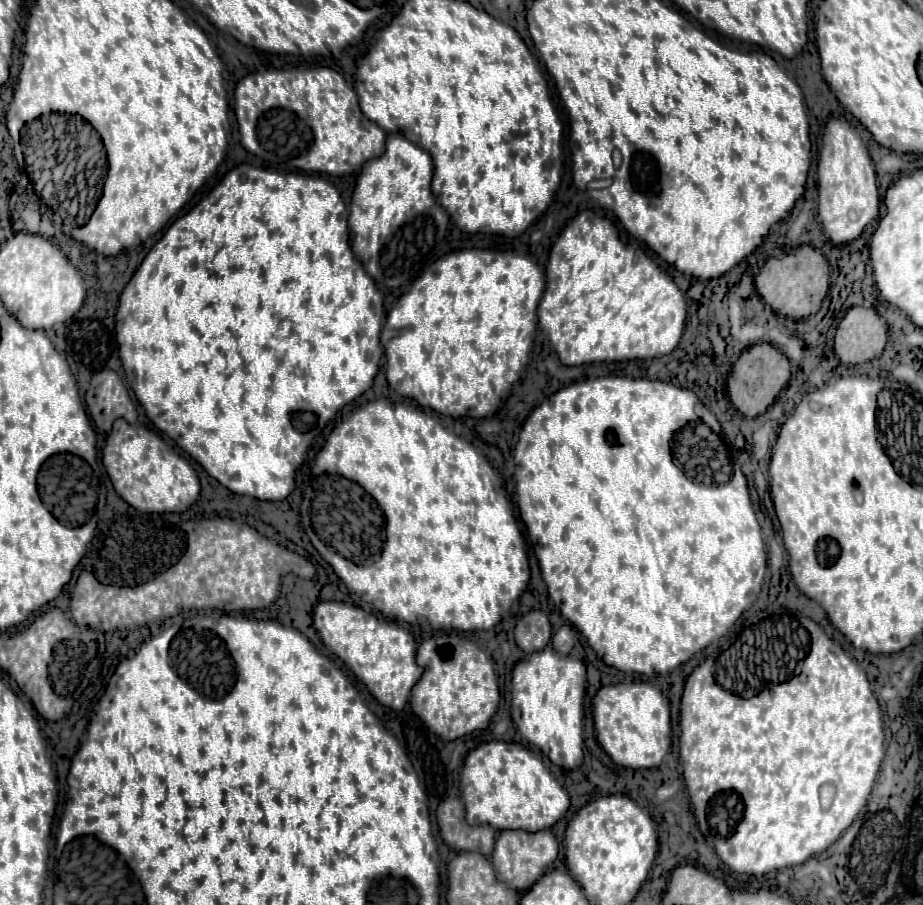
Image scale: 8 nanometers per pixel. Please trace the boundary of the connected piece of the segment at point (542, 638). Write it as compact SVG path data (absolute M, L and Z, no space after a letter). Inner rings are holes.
M529 611L517 621L517 625L515 625L515 643L525 653L533 653L535 649L543 649L549 641L551 641L551 625L549 625L549 619L543 611Z

